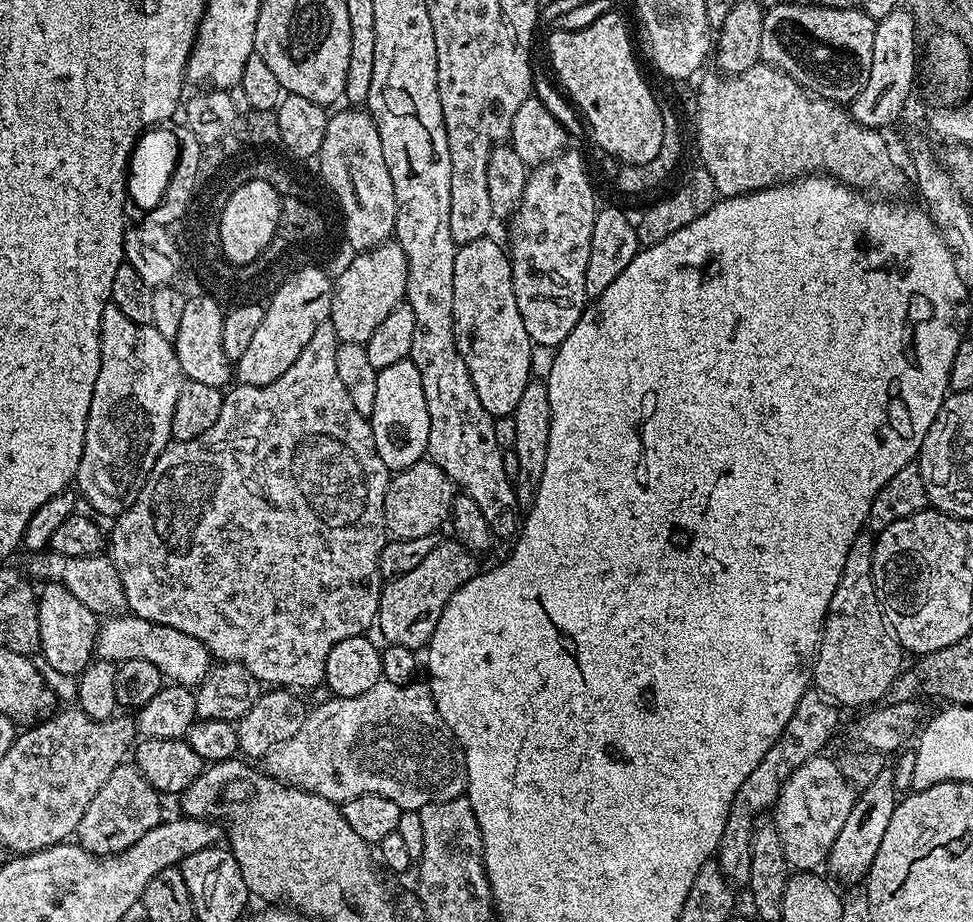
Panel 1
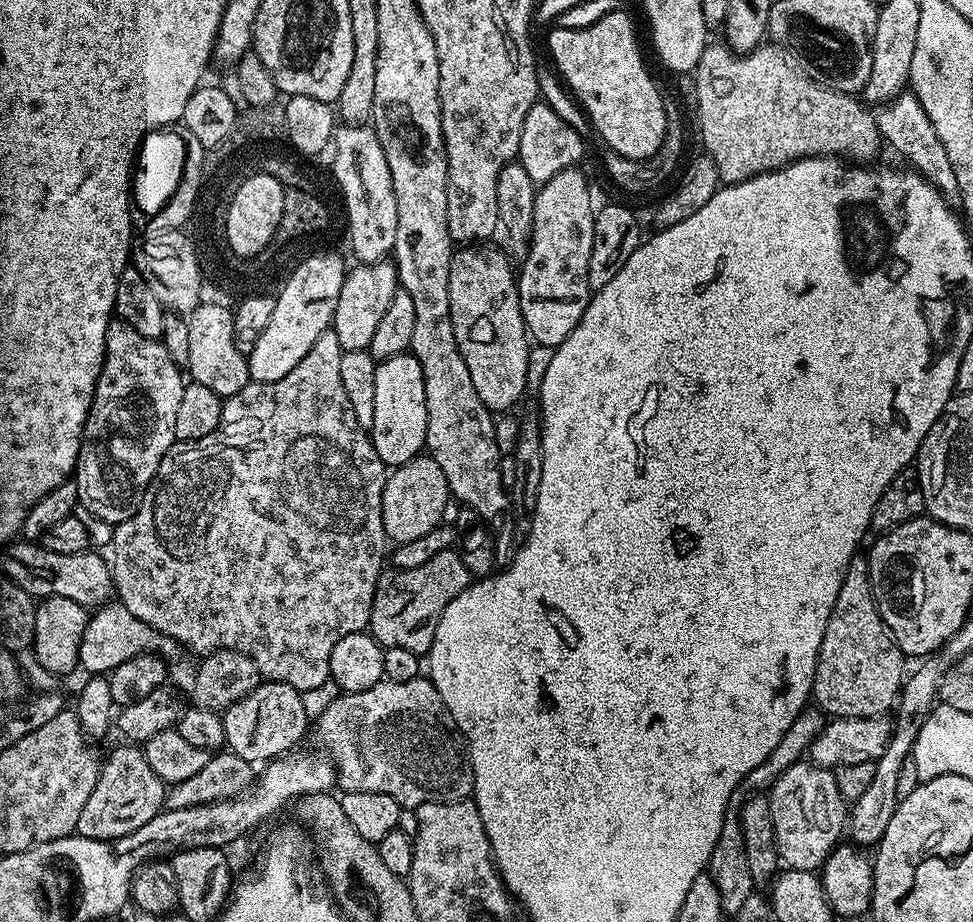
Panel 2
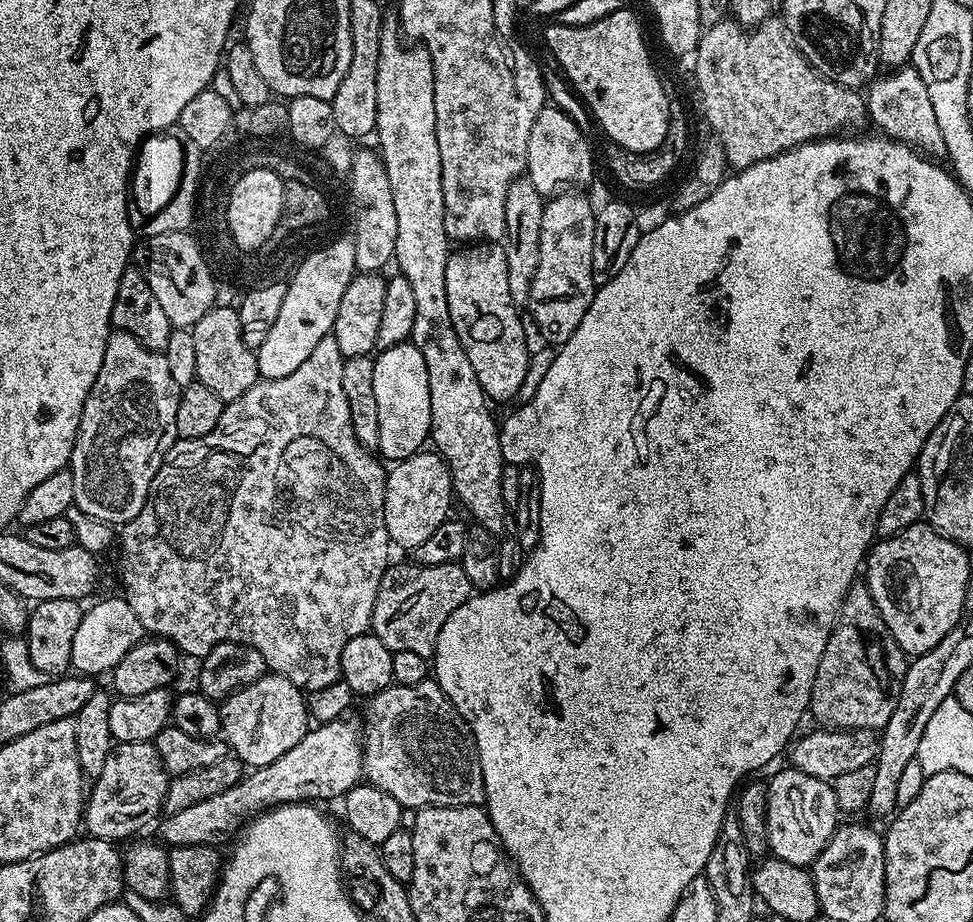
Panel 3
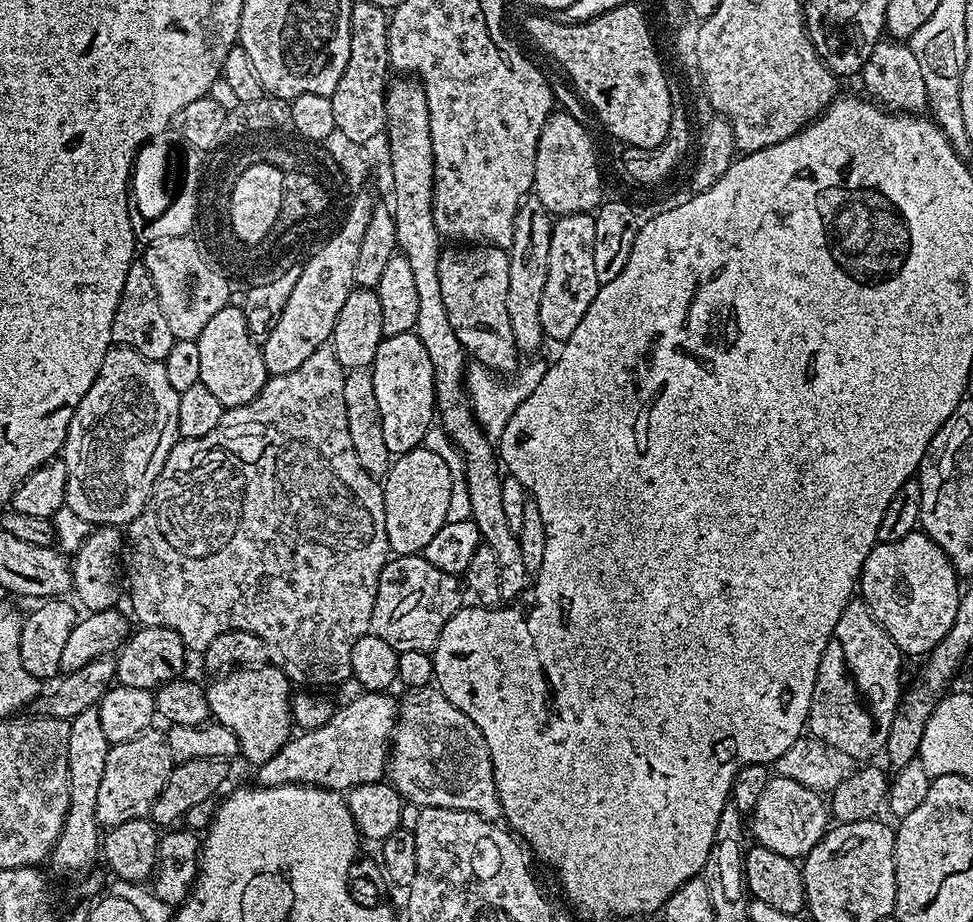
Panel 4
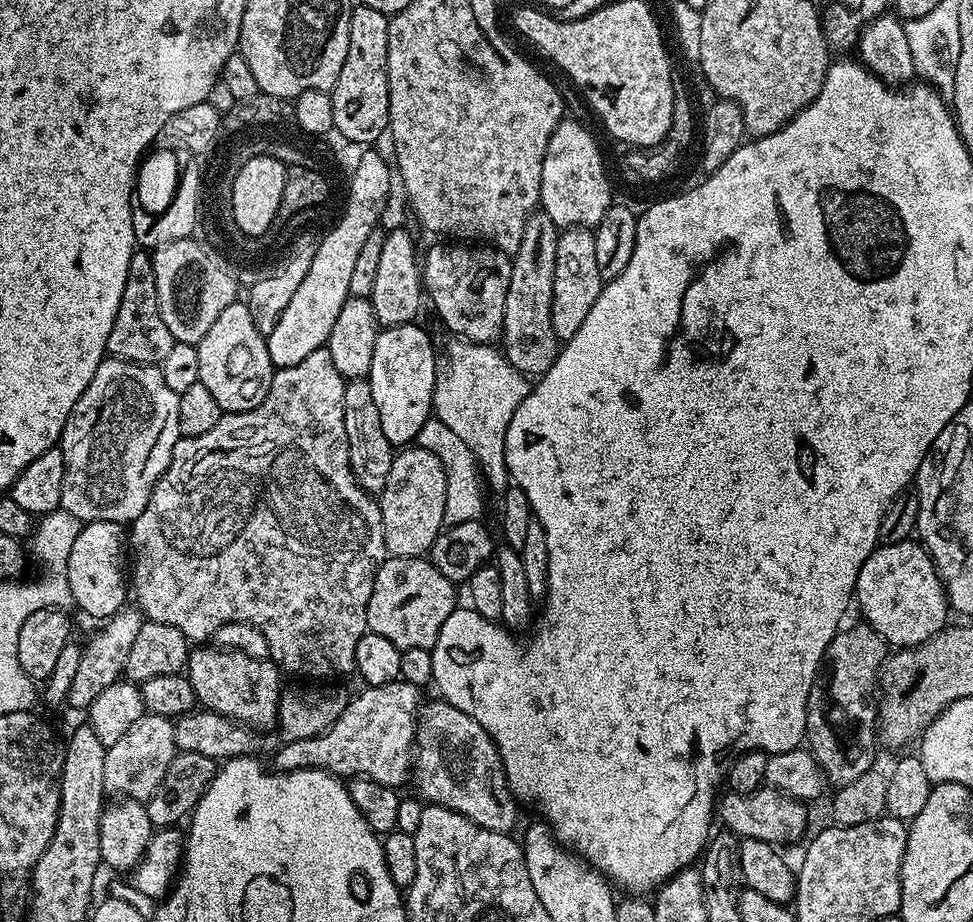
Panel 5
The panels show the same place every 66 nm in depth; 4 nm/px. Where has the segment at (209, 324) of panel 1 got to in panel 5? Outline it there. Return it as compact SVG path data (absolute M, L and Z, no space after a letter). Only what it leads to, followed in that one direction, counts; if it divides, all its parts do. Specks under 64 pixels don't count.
M237 302L226 306L196 349L199 384L214 394L214 402L218 402L221 413L245 412L262 406L270 390L274 365L268 341L258 326L254 326L254 318L250 318L247 303Z

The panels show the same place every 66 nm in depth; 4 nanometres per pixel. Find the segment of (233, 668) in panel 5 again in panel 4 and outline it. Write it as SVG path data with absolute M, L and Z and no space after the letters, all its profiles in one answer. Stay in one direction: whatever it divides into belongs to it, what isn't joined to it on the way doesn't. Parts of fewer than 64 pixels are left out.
M269 662L260 668L234 668L223 674L217 675L211 685L207 685L208 711L215 723L226 726L231 730L234 738L238 738L240 756L248 759L252 766L265 764L293 735L294 725L292 720L292 698L294 695L293 685L283 670Z

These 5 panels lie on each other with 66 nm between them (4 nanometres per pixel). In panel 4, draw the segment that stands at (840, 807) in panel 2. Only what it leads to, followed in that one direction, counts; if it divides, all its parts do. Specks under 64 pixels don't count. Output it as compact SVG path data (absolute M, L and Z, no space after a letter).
M773 775L769 777L766 789L759 795L750 820L750 828L759 847L800 860L824 837L830 824L830 810L821 793L802 786L794 779Z

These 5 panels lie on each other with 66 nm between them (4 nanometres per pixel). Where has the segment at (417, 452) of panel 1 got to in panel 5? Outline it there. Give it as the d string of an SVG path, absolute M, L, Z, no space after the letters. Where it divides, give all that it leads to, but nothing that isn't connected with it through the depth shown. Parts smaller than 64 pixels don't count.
M419 323L399 324L393 328L381 327L376 333L374 342L374 362L370 362L370 370L366 377L370 390L374 390L374 403L378 406L378 415L382 422L382 431L394 446L408 446L413 443L422 430L422 422L433 415L432 395L436 389L438 375L438 348L432 345L428 332L419 328Z

